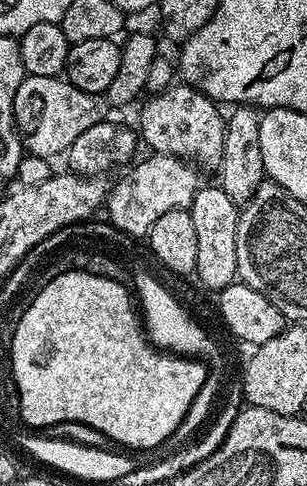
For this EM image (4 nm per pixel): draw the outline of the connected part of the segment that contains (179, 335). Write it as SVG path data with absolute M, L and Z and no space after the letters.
M149 272L145 277L133 282L132 288L139 302L139 309L148 340L160 350L200 359L207 363L208 370L215 375L215 381L221 385L225 369L221 351L214 339L193 319L192 315L175 299L174 295Z

